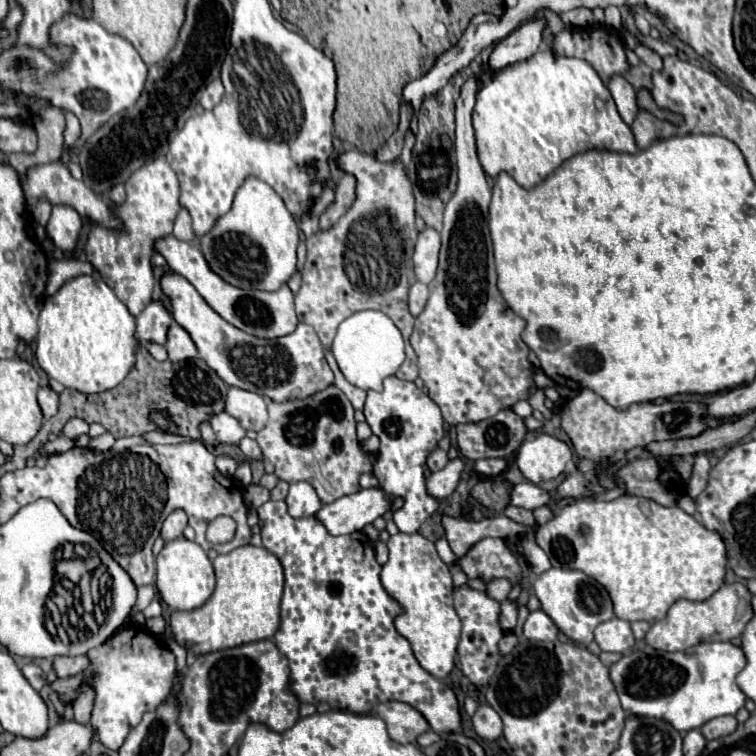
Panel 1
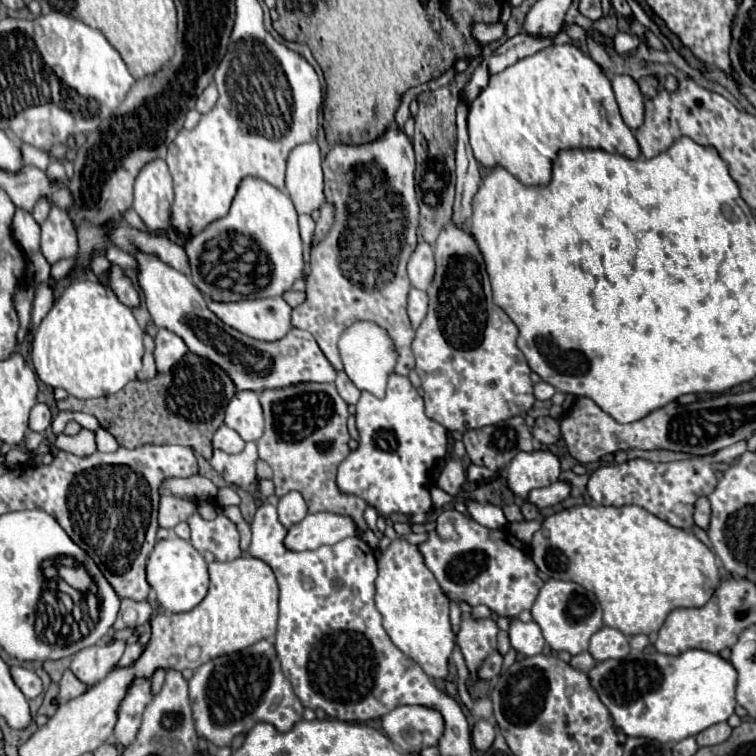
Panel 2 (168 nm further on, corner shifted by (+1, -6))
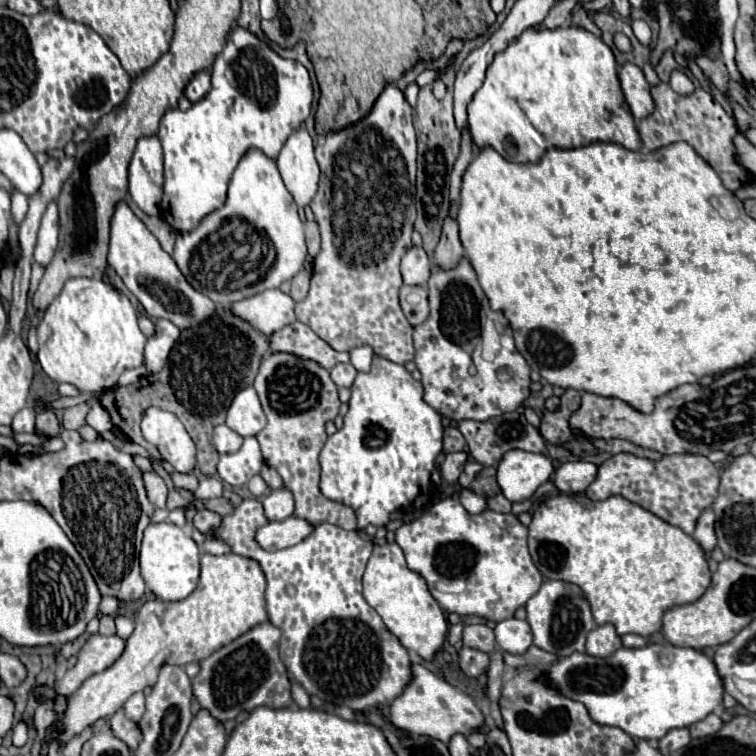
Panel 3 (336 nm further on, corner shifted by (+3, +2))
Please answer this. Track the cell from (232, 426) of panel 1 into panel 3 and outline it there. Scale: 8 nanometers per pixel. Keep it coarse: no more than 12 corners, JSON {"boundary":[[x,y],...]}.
{"boundary":[[227,425],[213,429],[213,445],[219,453],[233,453],[243,437]]}

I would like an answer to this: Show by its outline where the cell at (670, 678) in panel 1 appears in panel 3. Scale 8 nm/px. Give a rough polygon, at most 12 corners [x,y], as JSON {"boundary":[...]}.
{"boundary":[[697,649],[573,653],[549,669],[595,723],[663,739],[723,705]]}

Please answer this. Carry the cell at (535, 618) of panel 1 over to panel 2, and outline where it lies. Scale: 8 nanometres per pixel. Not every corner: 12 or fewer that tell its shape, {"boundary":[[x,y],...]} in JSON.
{"boundary":[[513,619],[511,647],[519,655],[541,653],[545,639],[535,621]]}

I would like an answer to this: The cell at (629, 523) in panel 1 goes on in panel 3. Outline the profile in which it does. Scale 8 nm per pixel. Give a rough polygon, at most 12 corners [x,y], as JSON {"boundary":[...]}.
{"boundary":[[621,495],[545,499],[529,553],[597,625],[651,635],[711,583],[701,545]]}

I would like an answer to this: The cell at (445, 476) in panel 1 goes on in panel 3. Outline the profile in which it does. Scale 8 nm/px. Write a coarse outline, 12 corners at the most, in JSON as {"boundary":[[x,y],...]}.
{"boundary":[[449,453],[441,463],[443,481],[455,483],[465,467],[465,453]]}

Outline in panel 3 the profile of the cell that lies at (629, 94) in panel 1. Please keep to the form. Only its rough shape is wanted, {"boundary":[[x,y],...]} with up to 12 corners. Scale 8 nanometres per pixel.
{"boundary":[[633,63],[619,69],[625,101],[637,121],[653,111],[651,87]]}

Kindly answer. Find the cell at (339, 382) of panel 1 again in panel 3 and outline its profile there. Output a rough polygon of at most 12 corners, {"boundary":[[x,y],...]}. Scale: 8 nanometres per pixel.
{"boundary":[[351,363],[331,369],[337,387],[351,387],[357,371]]}

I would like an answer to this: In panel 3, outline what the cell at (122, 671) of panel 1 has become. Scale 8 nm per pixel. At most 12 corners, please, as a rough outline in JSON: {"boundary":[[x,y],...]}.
{"boundary":[[133,693],[123,711],[137,723],[145,711],[145,695]]}

